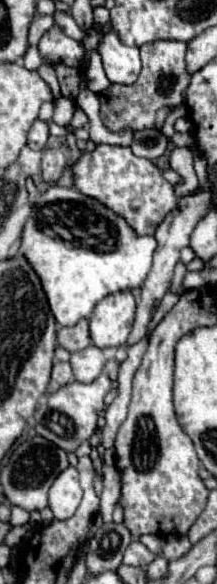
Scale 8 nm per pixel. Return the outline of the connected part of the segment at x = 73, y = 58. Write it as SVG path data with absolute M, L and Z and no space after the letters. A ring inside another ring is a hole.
M53 26L39 42L39 50L41 50L41 56L45 60L55 60L59 58L59 62L67 64L67 66L79 66L81 60L83 60L83 54L85 54L85 48L83 44L71 40L69 36L63 34L61 28Z

